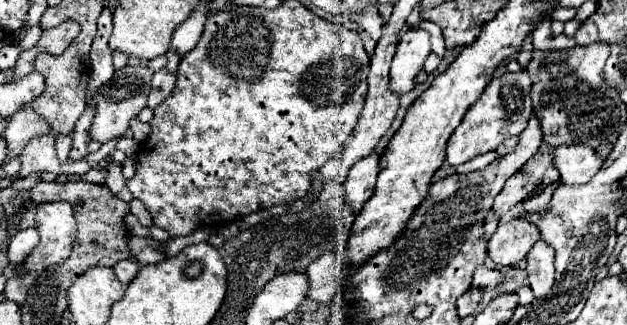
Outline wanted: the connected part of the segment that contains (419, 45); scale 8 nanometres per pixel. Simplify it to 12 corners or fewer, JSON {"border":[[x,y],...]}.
{"border":[[409,27],[391,63],[391,89],[407,93],[431,51],[431,35]]}

